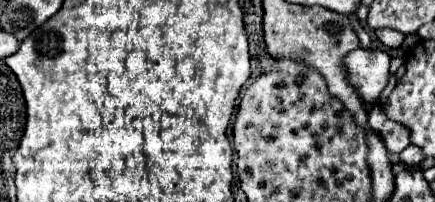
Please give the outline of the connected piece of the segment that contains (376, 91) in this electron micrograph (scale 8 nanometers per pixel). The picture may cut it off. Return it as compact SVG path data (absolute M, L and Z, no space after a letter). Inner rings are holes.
M358 48L344 58L344 64L348 68L348 80L356 86L362 100L368 104L376 102L390 80L390 56L380 48Z

